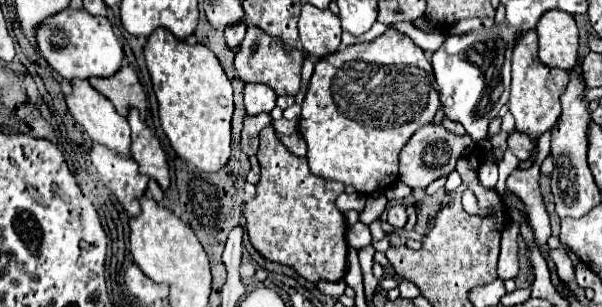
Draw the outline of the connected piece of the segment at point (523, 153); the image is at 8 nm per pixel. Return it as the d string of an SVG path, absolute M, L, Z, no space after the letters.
M515 131L515 133L509 135L509 149L515 153L515 157L519 161L527 161L533 155L535 145L533 145L533 141L527 135Z

